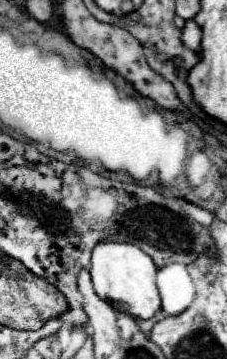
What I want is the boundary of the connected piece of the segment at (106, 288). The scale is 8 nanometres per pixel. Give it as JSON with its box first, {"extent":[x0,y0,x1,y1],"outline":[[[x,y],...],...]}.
{"extent":[92,241,160,319],"outline":[[[100,241],[92,249],[92,285],[96,293],[112,303],[114,309],[130,313],[136,319],[150,319],[160,311],[160,295],[156,287],[156,271],[152,257],[146,255],[140,247],[132,243],[116,243],[116,241]]]}

